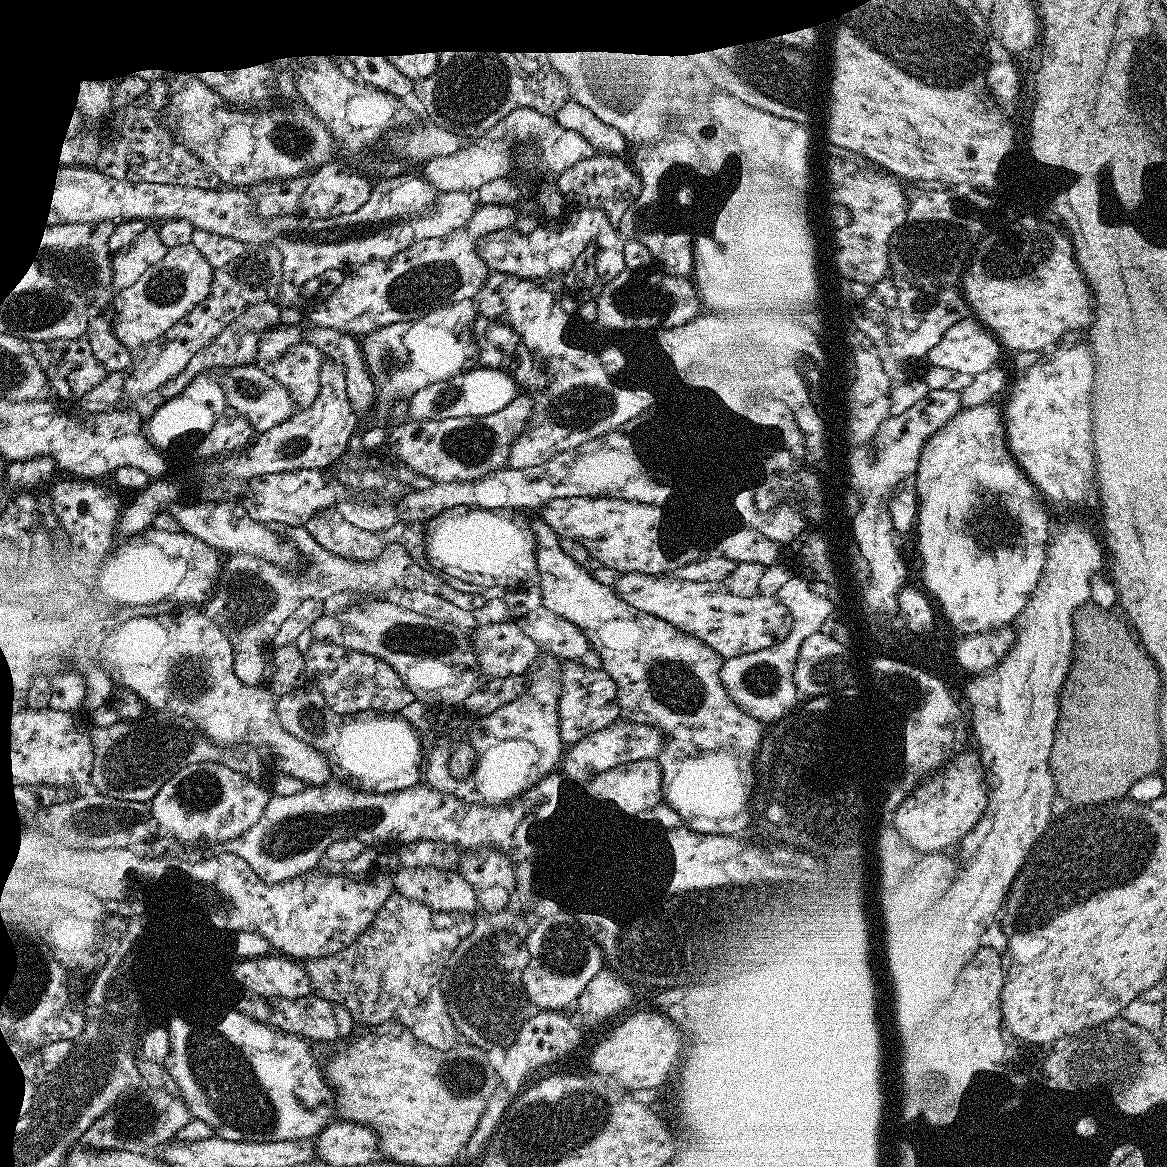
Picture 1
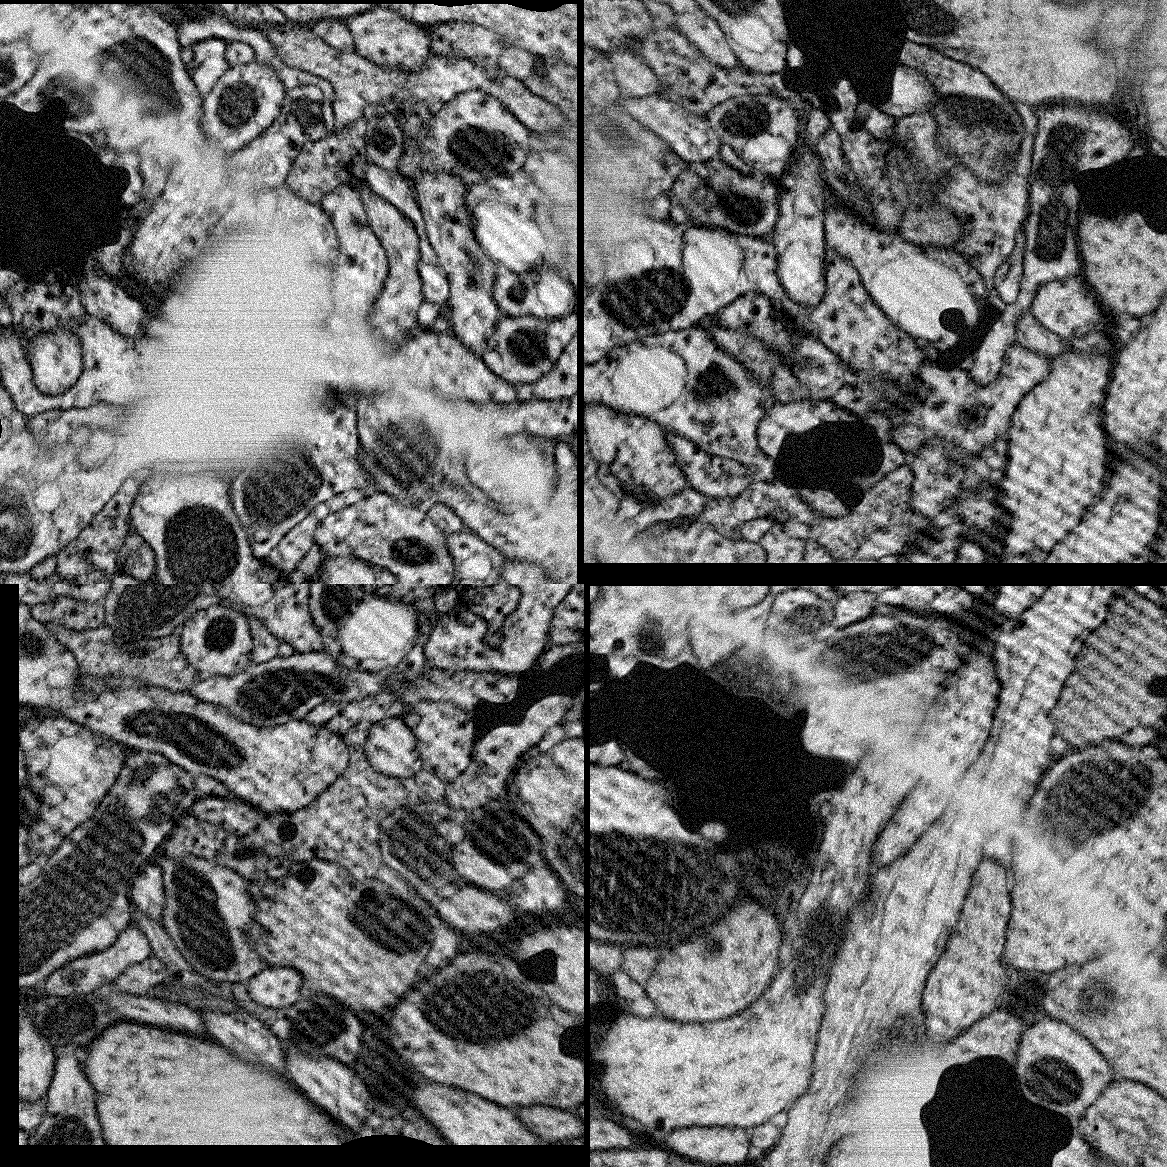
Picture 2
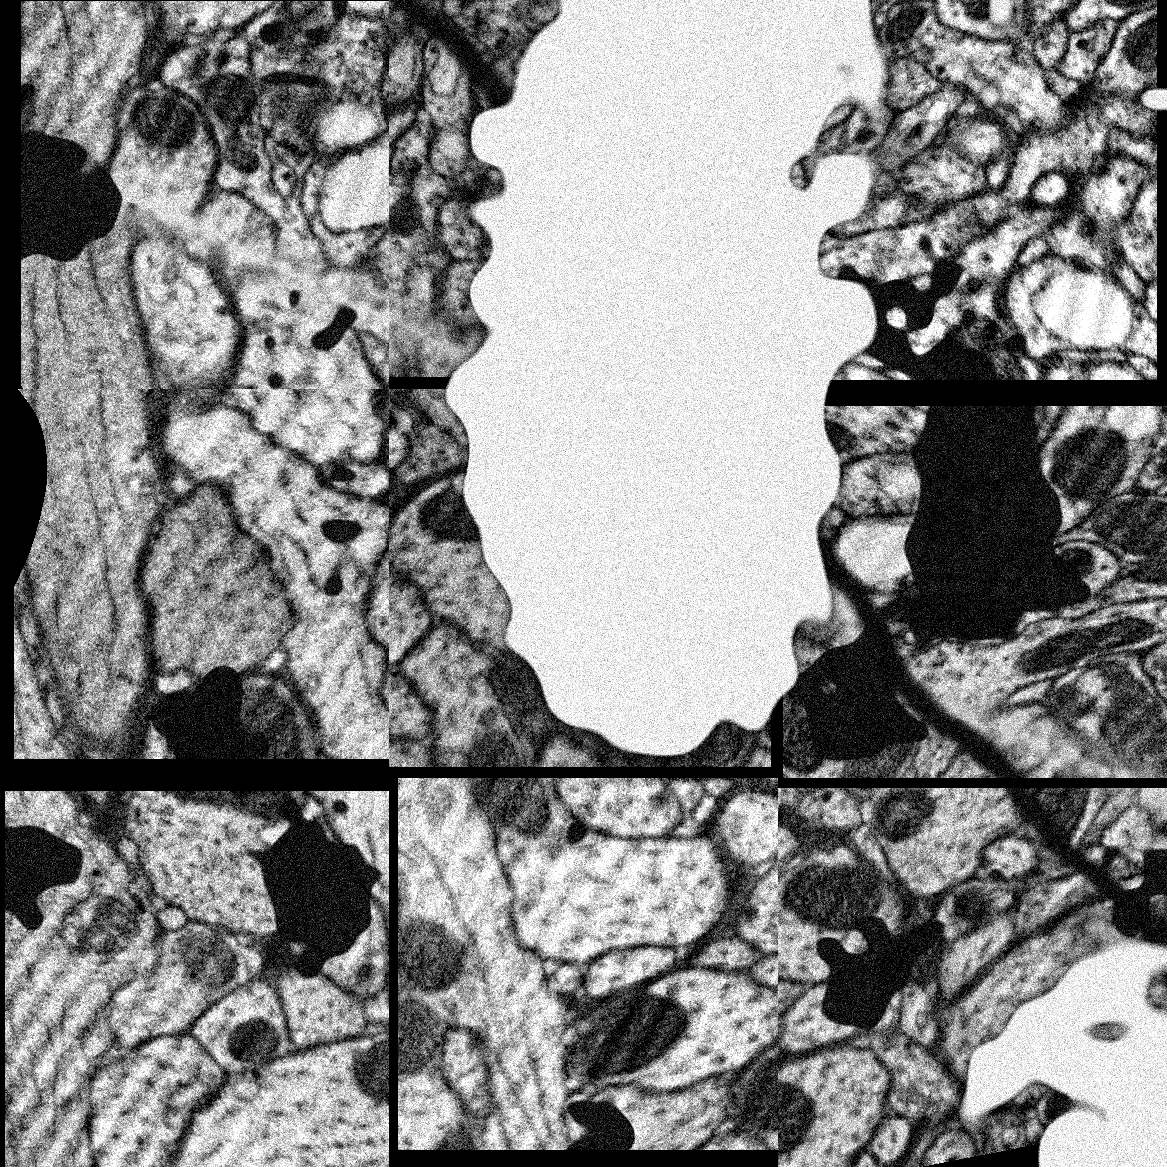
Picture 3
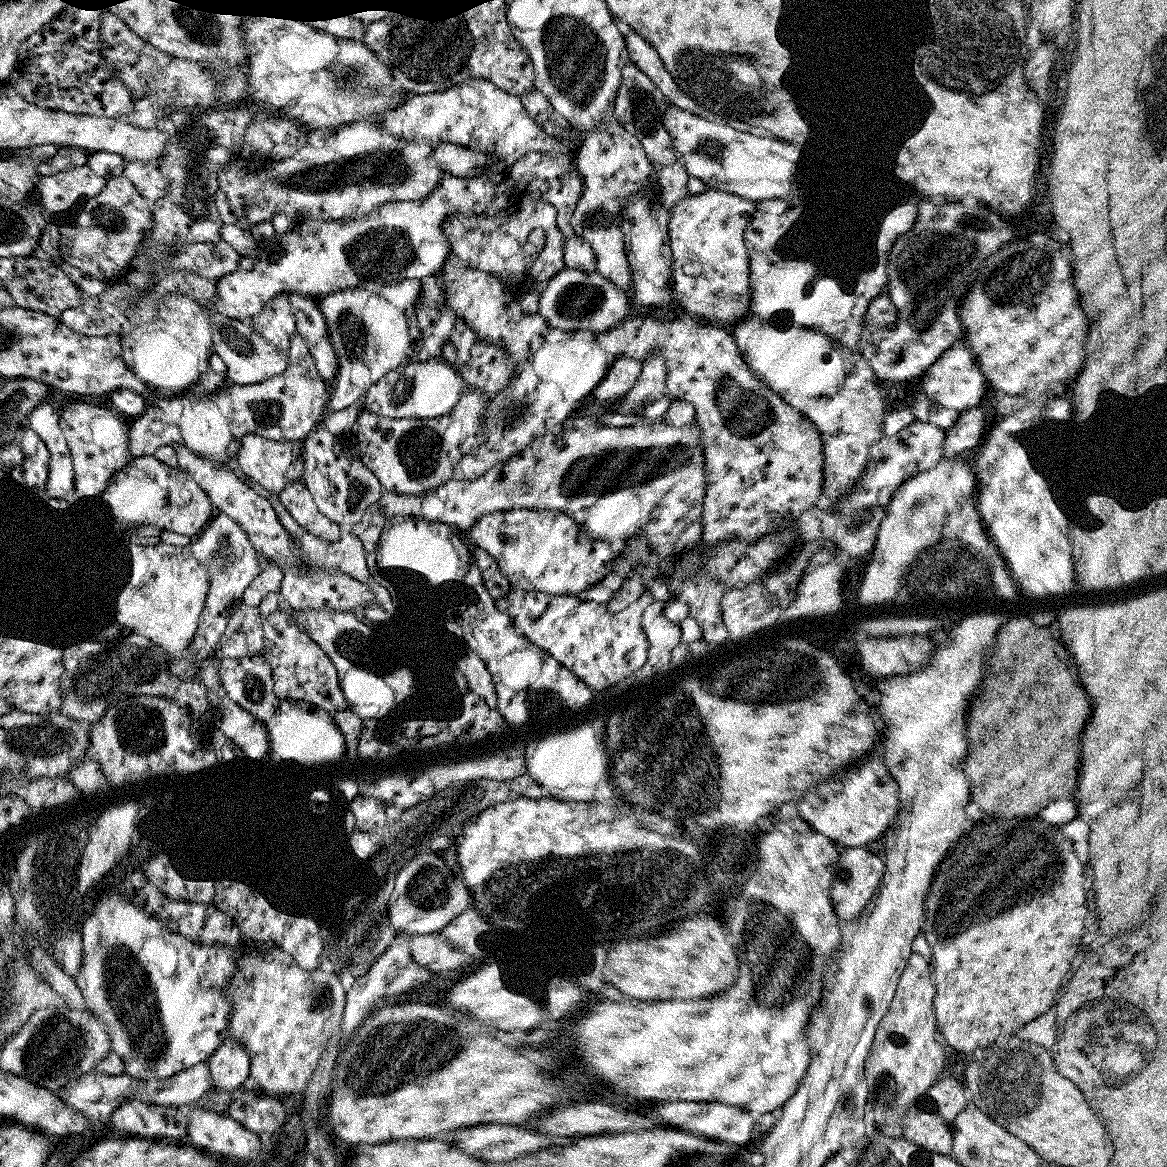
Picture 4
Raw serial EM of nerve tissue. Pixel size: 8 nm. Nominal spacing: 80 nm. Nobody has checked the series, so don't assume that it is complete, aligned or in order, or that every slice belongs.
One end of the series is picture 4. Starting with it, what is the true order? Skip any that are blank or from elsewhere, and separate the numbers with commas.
4, 1, 3, 2

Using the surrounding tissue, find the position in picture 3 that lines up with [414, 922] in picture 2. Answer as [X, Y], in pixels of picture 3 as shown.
[885, 814]

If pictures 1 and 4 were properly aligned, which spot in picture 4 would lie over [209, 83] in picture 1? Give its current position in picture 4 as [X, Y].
[134, 16]

